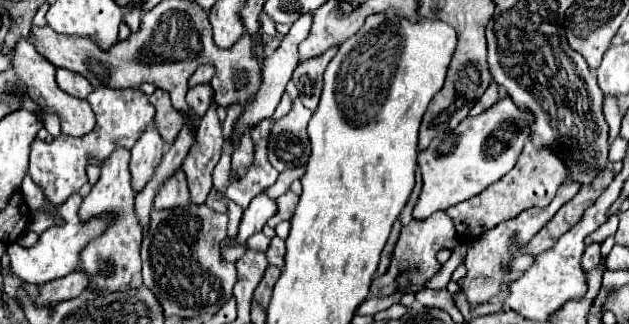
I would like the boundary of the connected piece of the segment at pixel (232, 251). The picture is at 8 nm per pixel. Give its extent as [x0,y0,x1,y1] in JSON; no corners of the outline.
[220,238,245,263]

